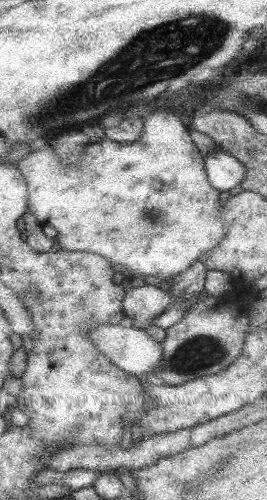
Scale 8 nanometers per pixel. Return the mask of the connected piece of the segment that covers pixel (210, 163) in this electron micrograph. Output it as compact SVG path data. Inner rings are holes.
M222 150L213 151L204 157L204 168L208 182L218 190L226 192L235 186L242 186L246 168L237 158Z

